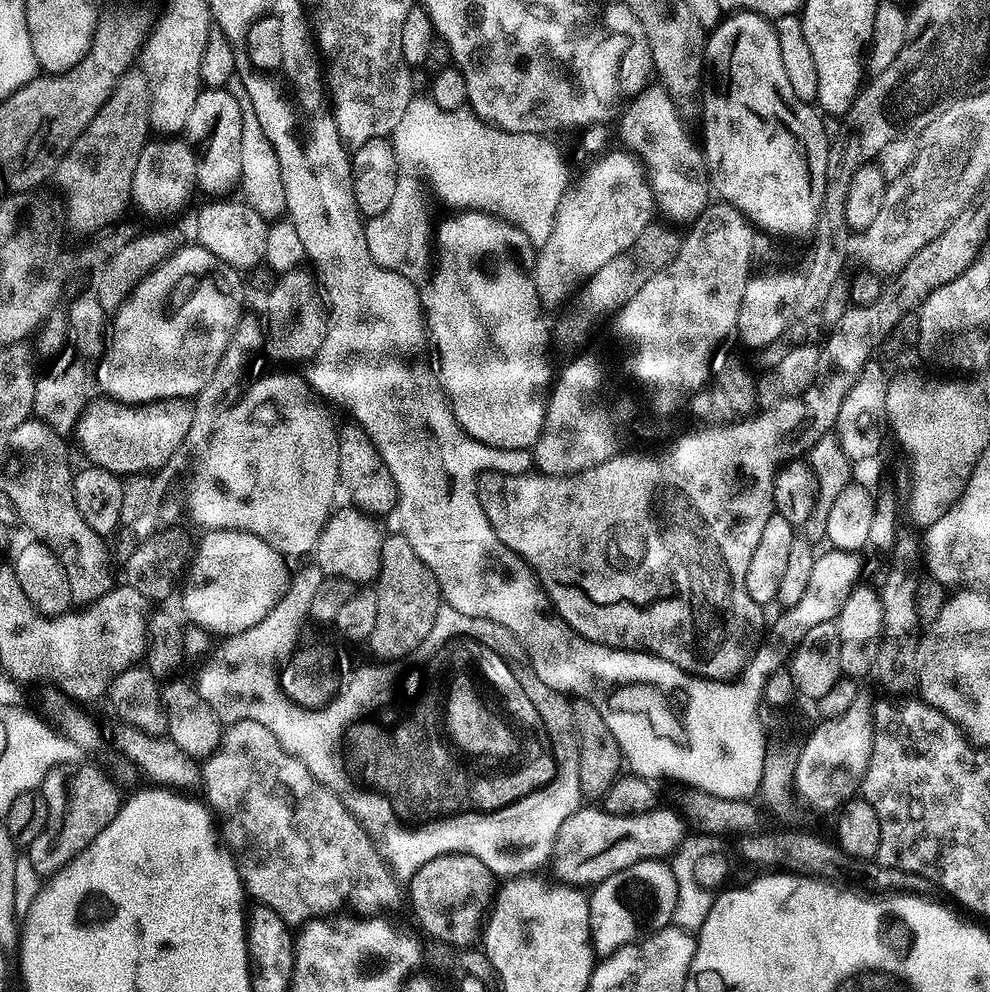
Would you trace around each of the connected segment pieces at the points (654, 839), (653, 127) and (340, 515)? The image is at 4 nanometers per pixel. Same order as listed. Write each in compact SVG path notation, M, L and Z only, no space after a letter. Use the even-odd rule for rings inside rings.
M581 806L562 822L550 857L557 881L569 886L595 886L618 874L618 870L626 870L626 866L671 857L685 840L686 830L679 814L663 806L637 816L615 816L596 808Z
M649 83L647 88L627 101L626 107L619 113L620 136L624 139L623 147L644 161L662 212L668 216L692 220L710 203L708 167L701 145L692 141L676 107L677 101L662 83Z
M347 506L348 508L337 507L329 516L322 534L316 543L314 553L314 563L323 570L325 577L336 577L338 579L348 579L357 586L368 586L375 581L382 566L382 542L384 541L385 529L380 529L381 521L377 517L366 513L357 506Z

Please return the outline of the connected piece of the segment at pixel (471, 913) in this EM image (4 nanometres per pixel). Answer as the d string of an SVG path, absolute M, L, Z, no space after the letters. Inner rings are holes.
M455 852L434 858L426 862L406 884L406 896L412 899L412 912L416 920L433 936L433 941L440 944L452 944L454 947L467 949L472 939L477 939L482 926L482 917L489 907L494 894L494 877L492 871L485 867L481 860L473 856L463 856Z

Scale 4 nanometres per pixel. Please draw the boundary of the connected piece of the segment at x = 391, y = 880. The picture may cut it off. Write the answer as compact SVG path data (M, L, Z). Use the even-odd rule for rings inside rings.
M239 720L227 725L220 733L220 745L211 756L203 761L199 783L202 788L204 786L205 797L203 796L203 799L218 821L219 835L236 862L236 869L240 875L241 882L244 883L245 893L251 899L253 896L256 899L255 903L259 907L268 908L274 914L278 914L278 918L282 918L282 922L286 922L289 926L304 926L309 921L331 917L328 916L331 912L336 912L339 908L344 907L353 908L356 912L364 912L360 914L372 918L377 914L384 914L387 908L394 907L399 902L400 896L402 900L402 888L398 883L397 877L392 869L384 863L380 852L376 848L376 843L371 840L366 830L356 820L354 814L342 804L338 794L334 794L326 786L322 786L322 782L318 782L314 778L314 774L310 774L310 770L306 770L306 766L302 766L302 762L296 756L292 756L282 747L278 742L278 738L274 738L274 734L270 734L270 730L266 730L266 726L258 726L258 722L253 720Z

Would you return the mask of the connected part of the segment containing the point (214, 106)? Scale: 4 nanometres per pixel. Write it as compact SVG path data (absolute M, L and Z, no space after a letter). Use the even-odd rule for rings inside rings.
M204 88L190 109L183 135L194 145L196 186L206 192L226 192L239 185L242 170L242 110L228 88Z

